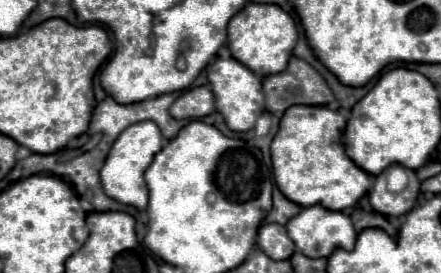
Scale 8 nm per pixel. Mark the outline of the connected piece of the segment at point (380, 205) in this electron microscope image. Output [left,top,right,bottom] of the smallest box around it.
[370,170,420,216]

